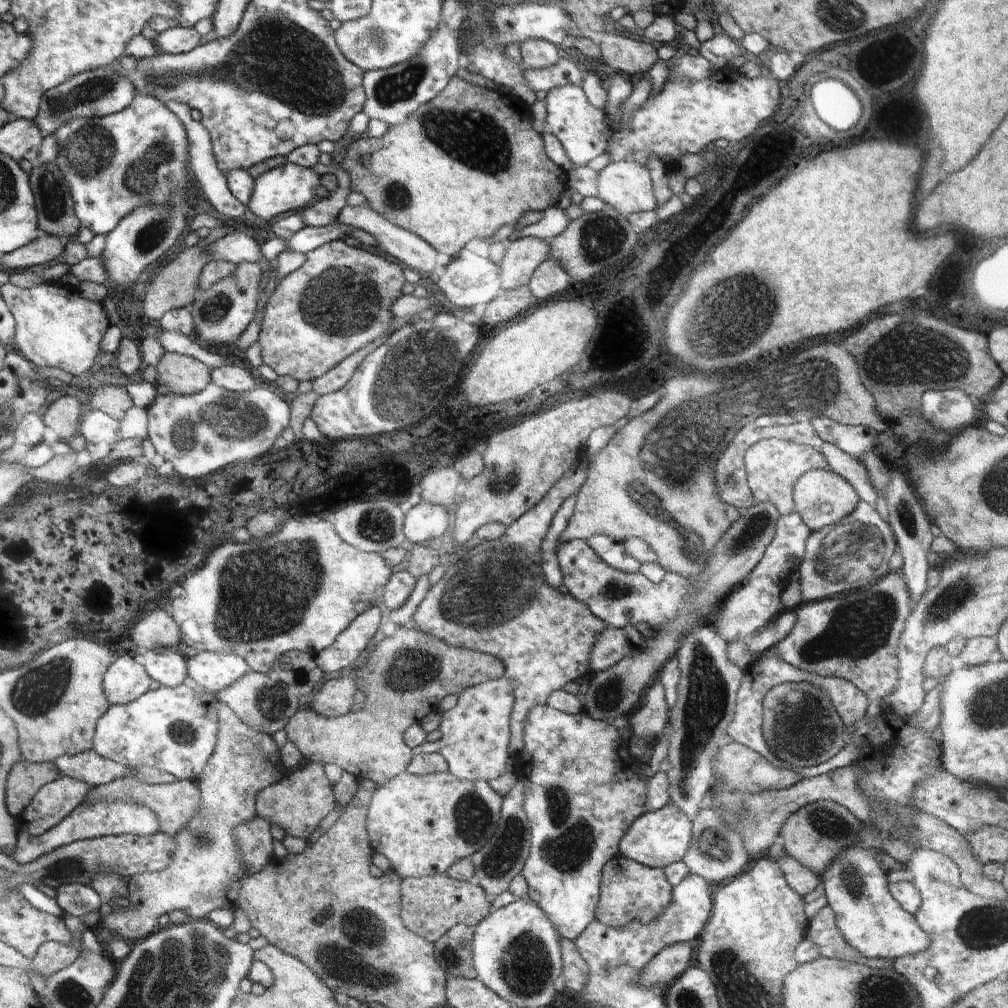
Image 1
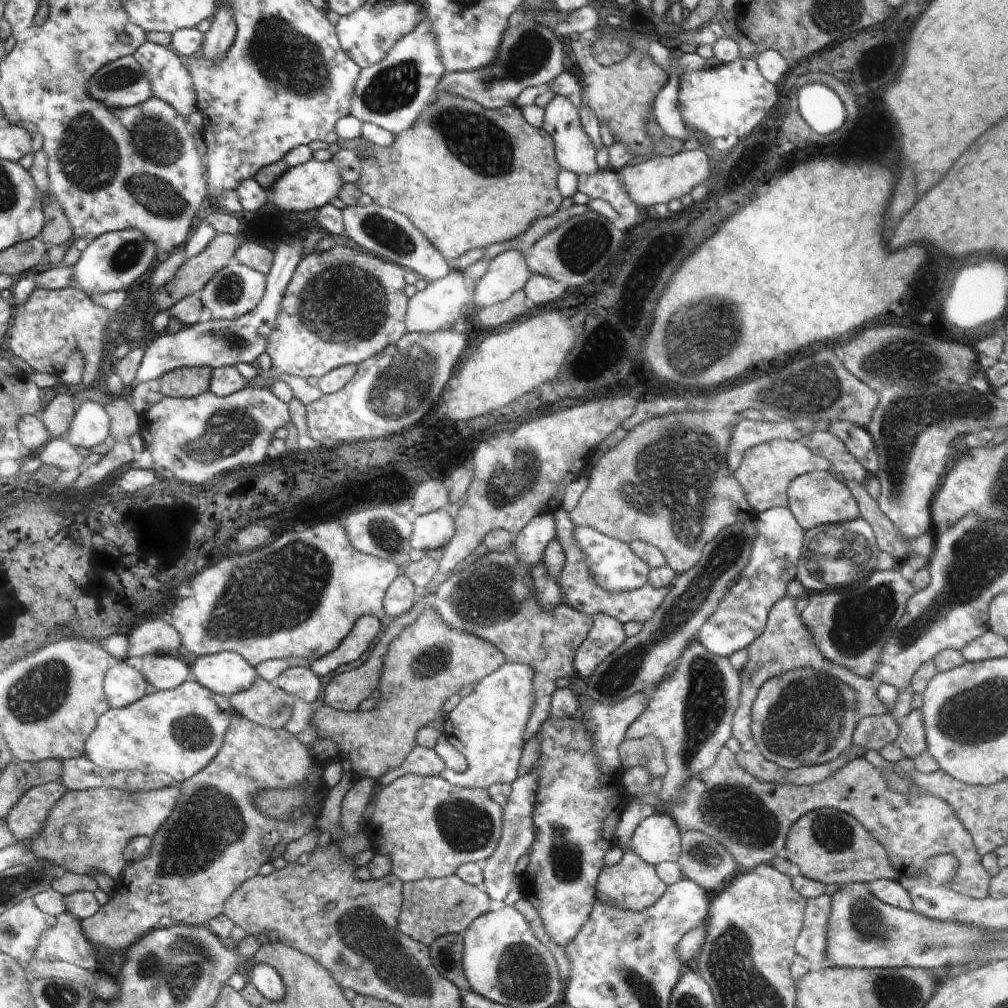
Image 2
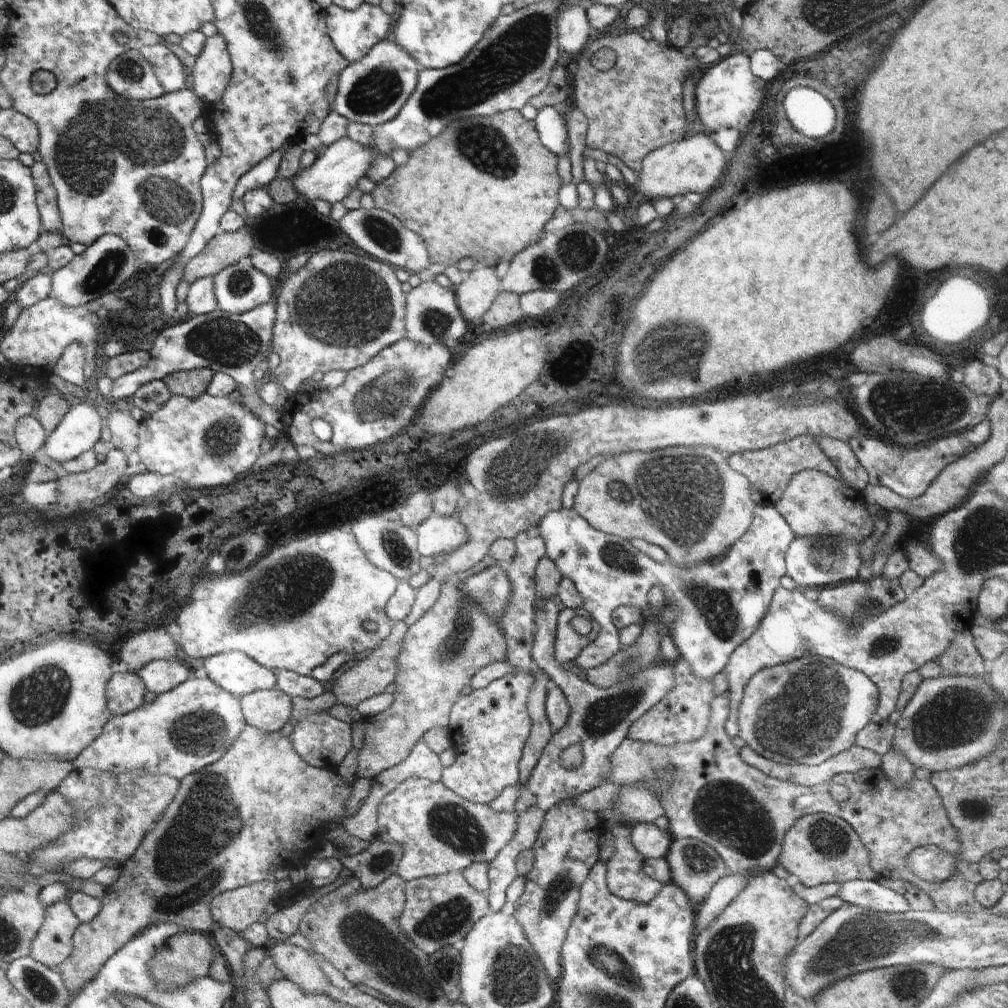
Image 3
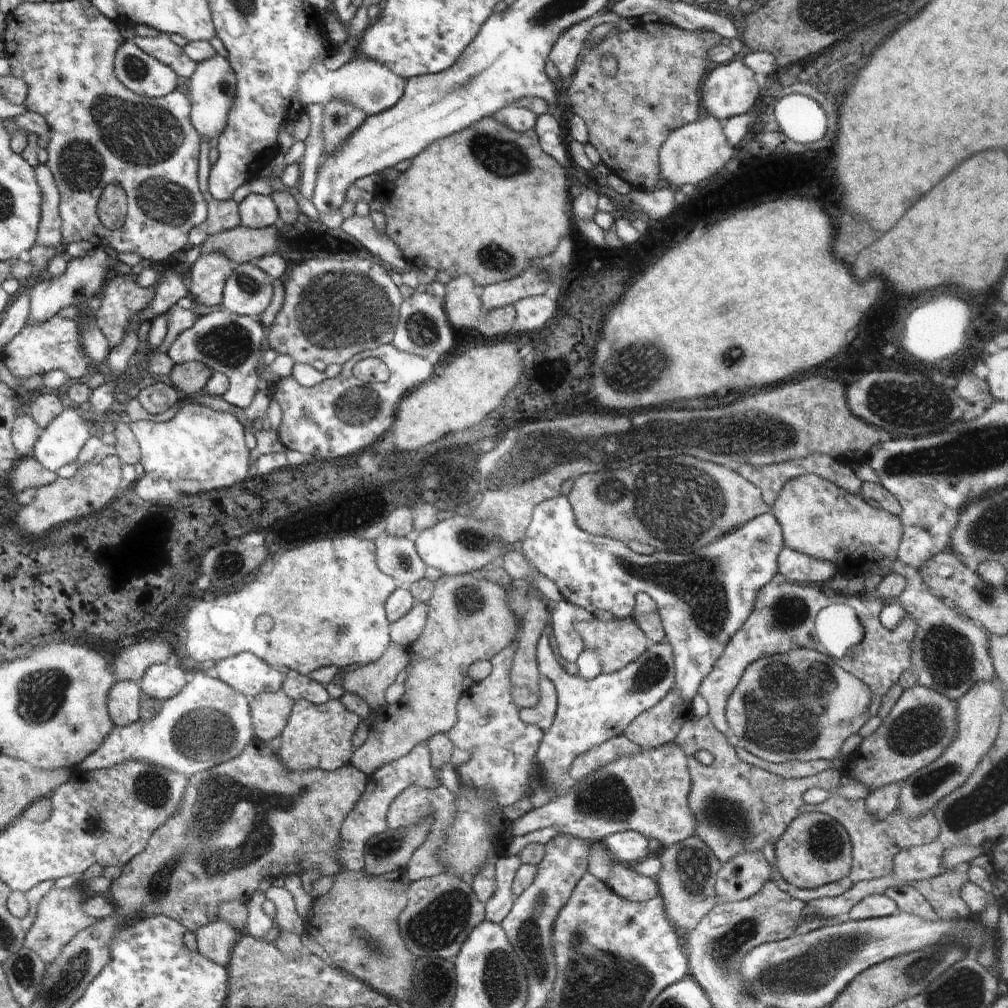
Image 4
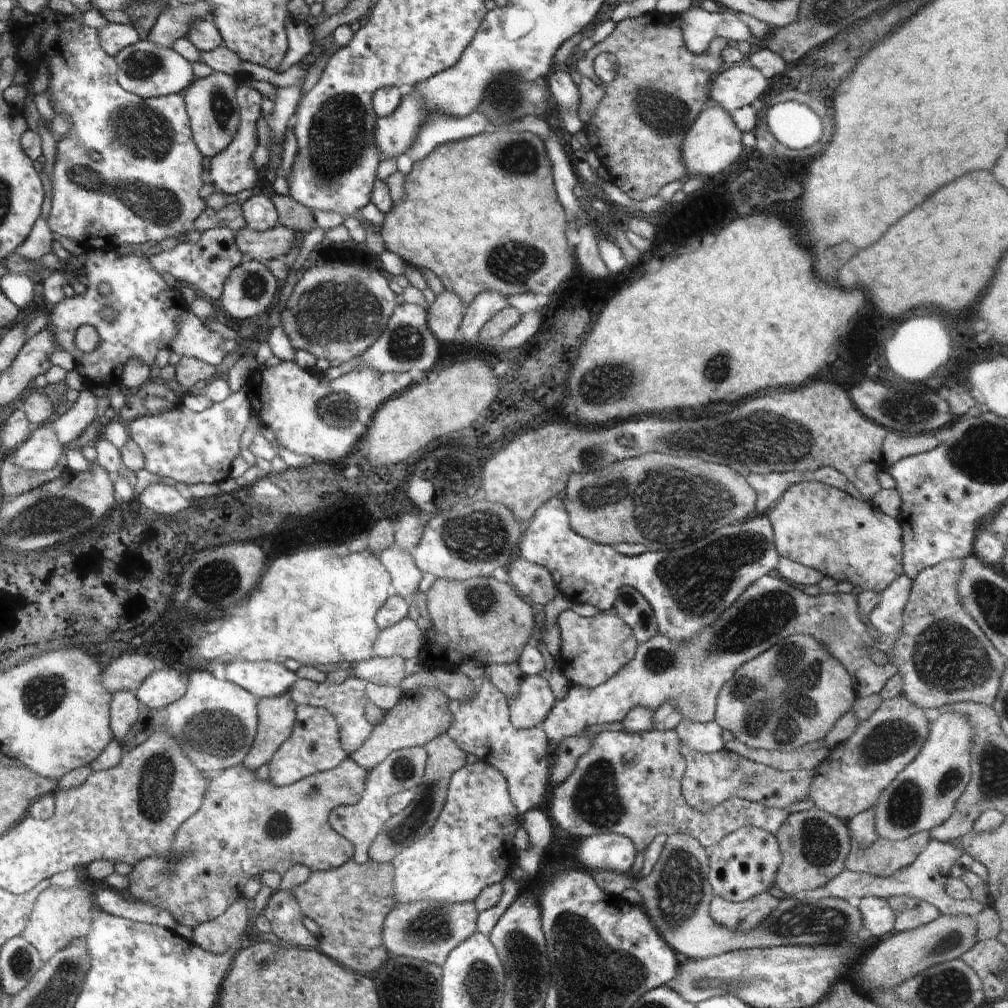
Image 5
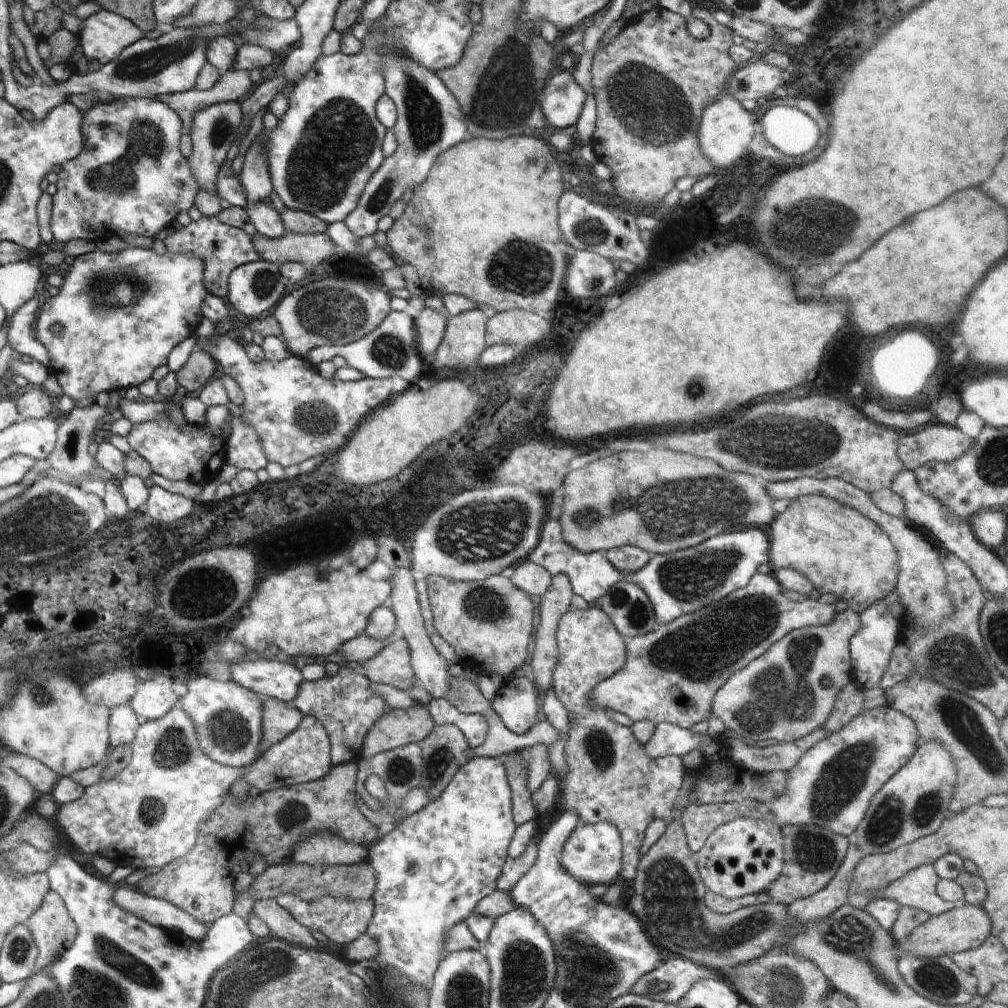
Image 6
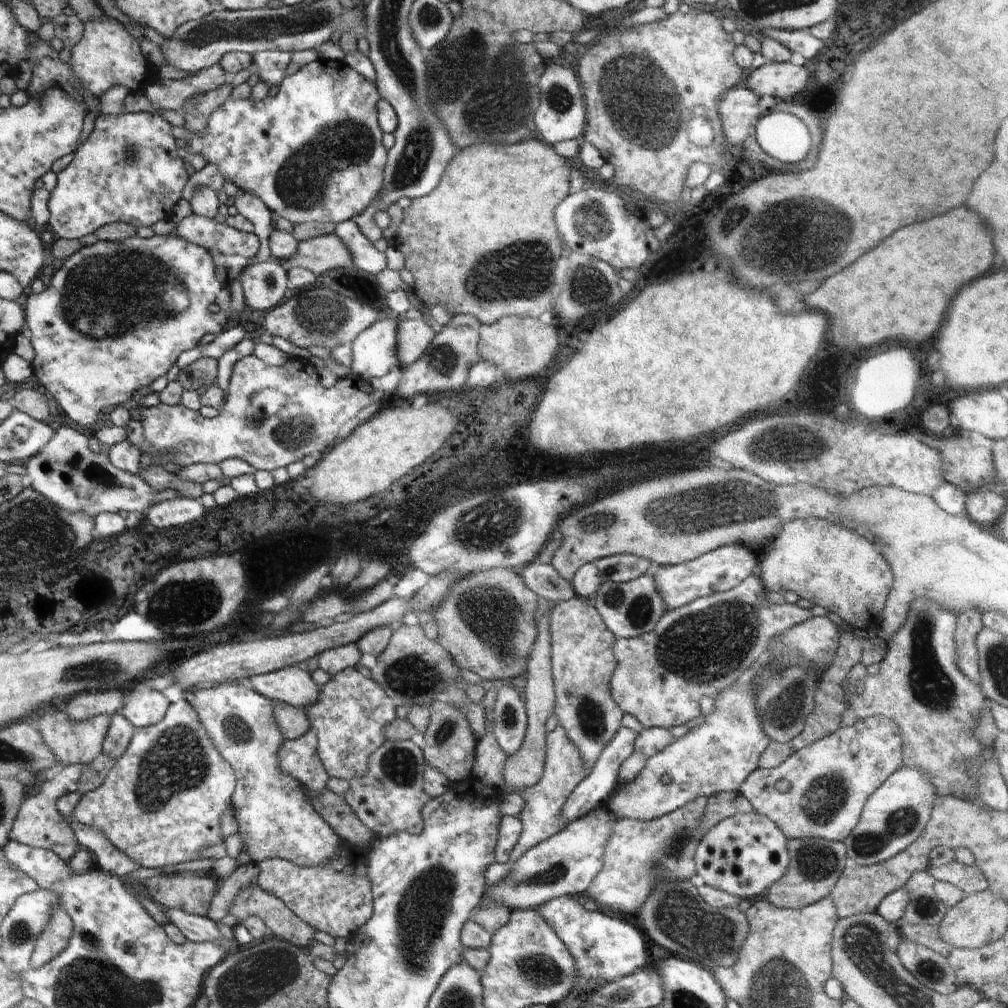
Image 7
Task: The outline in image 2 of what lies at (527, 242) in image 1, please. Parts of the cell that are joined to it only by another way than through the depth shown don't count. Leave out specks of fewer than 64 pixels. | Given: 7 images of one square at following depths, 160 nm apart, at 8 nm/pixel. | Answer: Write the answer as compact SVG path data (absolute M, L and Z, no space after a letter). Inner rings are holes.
M510 249L490 262L488 271L478 280L474 305L484 308L508 300L530 278L526 252Z

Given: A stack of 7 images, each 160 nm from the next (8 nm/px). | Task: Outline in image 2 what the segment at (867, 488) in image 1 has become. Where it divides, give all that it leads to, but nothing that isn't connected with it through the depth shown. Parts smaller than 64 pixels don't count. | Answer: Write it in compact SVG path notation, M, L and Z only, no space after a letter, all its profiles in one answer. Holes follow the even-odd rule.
M831 469L830 472L842 481L852 496L856 499L860 515L862 515L873 528L881 551L891 553L899 562L910 556L927 556L933 552L935 545L934 531L924 533L913 541L904 538L899 530L890 522L890 519L880 510L877 500L872 499L861 482L845 479L839 472Z

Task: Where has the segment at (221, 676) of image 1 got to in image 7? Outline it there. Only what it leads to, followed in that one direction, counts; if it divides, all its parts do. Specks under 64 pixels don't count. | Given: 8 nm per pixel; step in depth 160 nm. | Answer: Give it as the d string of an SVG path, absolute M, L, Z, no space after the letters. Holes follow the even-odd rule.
M290 665L278 671L272 671L261 675L251 676L252 688L262 696L268 697L275 703L286 703L293 707L302 707L304 710L308 705L314 704L319 699L319 690L308 670L303 670L299 665Z

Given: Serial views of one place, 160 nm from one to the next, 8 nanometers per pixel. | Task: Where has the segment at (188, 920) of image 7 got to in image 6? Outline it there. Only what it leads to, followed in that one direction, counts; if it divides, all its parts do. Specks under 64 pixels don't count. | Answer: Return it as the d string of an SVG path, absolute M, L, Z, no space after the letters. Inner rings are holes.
M121 883L115 900L121 909L127 910L157 927L167 928L169 931L180 928L180 934L194 940L200 940L206 936L207 925L166 899L143 895L136 888Z

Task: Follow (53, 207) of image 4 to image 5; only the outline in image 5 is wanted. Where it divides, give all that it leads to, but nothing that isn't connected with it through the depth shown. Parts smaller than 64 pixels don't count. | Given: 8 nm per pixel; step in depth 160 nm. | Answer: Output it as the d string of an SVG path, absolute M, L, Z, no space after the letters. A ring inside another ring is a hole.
M38 217L38 222L34 223L30 234L26 240L15 250L20 256L28 260L35 261L42 258L45 254L52 252L54 235L50 230L47 218Z

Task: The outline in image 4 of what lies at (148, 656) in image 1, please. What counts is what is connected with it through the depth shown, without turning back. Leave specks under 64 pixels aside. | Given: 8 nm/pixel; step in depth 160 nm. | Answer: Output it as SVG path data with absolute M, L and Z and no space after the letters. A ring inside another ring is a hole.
M174 661L156 663L146 669L138 683L142 692L163 701L184 688L187 683L184 673L185 669Z

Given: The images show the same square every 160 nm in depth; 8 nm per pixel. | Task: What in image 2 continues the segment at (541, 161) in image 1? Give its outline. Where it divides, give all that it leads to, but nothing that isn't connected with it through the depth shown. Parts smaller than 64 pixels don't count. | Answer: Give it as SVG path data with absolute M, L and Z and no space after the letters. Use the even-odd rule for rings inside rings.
M438 91L437 97L418 115L416 122L404 132L394 137L390 146L381 147L378 145L369 146L369 155L362 157L361 173L358 178L358 188L361 194L369 194L372 200L381 207L390 207L412 220L412 224L430 240L444 257L444 260L452 265L450 260L458 258L460 254L472 250L472 248L486 248L494 242L504 242L514 236L522 234L535 218L550 216L556 212L562 204L563 196L557 187L557 176L561 168L556 160L555 144L553 138L544 129L532 126L523 115L521 107L516 104L507 104L502 108L485 109L470 99L456 95L449 95L448 91Z

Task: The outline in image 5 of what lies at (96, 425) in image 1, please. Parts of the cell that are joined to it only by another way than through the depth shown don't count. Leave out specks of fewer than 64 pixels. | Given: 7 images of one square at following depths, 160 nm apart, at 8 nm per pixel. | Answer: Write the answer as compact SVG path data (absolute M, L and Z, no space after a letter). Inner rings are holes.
M52 422L33 427L31 435L15 451L7 456L13 463L31 471L49 471L66 452L57 437Z

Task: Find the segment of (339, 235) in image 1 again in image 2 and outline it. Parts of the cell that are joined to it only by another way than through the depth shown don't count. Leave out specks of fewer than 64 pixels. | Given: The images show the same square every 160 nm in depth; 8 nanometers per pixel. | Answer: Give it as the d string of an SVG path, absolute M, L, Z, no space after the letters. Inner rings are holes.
M283 236L277 243L270 272L265 277L264 294L250 313L231 321L204 317L194 326L184 326L179 333L169 335L164 332L160 336L151 336L152 344L145 350L134 383L159 379L165 372L180 367L210 367L213 370L234 367L237 362L256 362L265 352L266 336L276 325L280 301L303 256L303 240L302 237Z

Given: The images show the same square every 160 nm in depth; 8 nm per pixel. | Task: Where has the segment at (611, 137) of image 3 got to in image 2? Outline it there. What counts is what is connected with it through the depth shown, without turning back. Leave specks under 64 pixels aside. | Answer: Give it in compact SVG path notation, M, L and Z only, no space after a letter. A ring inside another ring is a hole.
M596 31L571 37L570 46L574 58L582 73L581 102L590 107L597 114L599 124L605 120L611 130L612 137L621 139L635 153L636 157L646 154L650 150L660 155L673 155L683 150L684 141L672 138L665 134L662 143L654 143L646 132L646 117L650 106L660 89L668 82L668 76L653 60L647 49L646 37L629 39L633 51L622 62L604 66L596 62L591 51L591 44L598 36Z

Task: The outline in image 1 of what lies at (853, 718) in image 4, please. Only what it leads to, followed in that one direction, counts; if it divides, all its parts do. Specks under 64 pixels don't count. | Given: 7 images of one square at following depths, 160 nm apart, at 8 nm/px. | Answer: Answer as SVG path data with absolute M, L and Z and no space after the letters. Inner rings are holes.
M806 682L782 683L766 693L763 704L763 737L769 750L772 750L773 755L781 761L790 763L793 767L814 766L830 760L847 746L845 724L832 700L826 696L824 690L820 690L820 687L816 688ZM788 748L792 748L792 752Z

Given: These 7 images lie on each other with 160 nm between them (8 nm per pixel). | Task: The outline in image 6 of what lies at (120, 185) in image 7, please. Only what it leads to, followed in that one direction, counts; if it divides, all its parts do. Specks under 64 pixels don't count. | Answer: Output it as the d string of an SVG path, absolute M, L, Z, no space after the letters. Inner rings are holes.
M115 97L107 103L100 102L94 104L87 111L83 112L82 131L84 137L83 151L75 159L67 160L60 165L59 180L55 188L51 190L53 195L52 214L50 220L50 231L53 239L66 243L70 240L77 241L95 241L104 240L111 236L119 234L138 234L151 239L160 234L170 222L176 220L180 212L187 212L194 206L194 196L200 190L198 181L195 179L195 173L191 168L190 160L186 160L180 152L180 138L182 138L182 121L175 110L172 110L166 103L153 97Z

